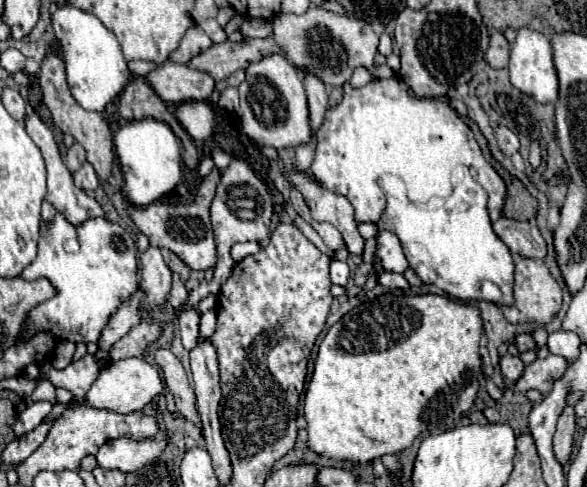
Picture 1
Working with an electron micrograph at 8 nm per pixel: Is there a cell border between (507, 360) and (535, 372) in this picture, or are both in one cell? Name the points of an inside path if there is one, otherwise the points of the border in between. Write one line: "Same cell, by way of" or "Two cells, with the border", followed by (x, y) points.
Two cells, with the border (513, 388), (513, 386), (516, 384), (516, 381), (518, 381), (518, 379), (520, 379), (520, 377), (522, 377), (522, 375), (524, 374), (525, 366)

